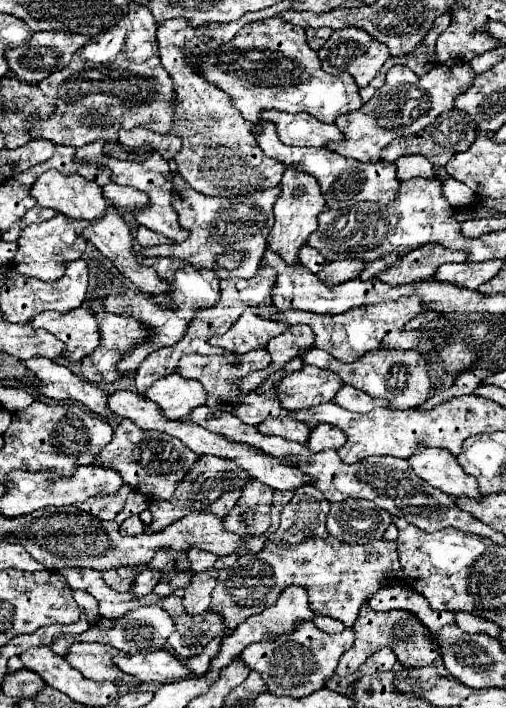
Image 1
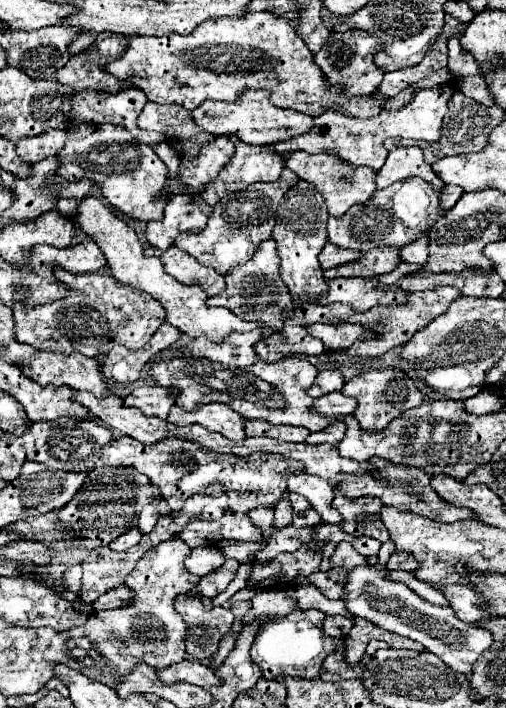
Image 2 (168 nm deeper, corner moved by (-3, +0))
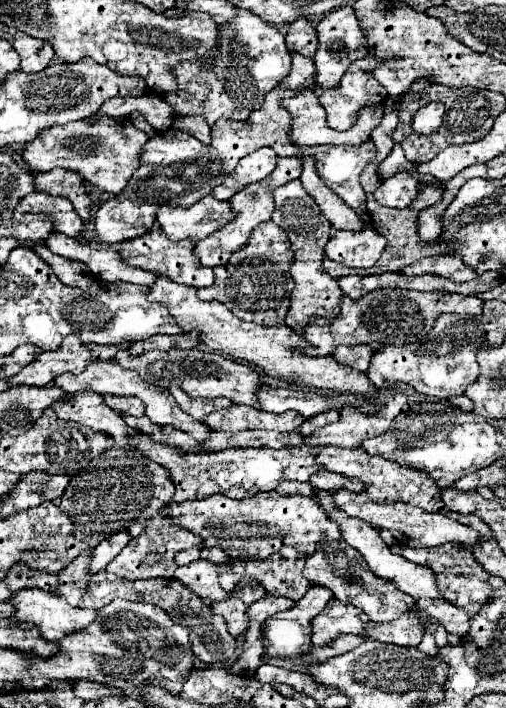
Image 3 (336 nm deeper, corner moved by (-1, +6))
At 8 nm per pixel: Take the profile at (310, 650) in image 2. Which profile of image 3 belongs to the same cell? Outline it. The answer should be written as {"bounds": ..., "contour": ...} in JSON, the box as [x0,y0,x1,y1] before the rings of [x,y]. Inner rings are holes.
{"bounds":[263,585,333,659],"contour":[[[311,585],[307,589],[305,597],[299,599],[293,609],[273,615],[265,623],[265,631],[263,631],[265,651],[277,659],[299,659],[299,657],[303,657],[311,647],[311,619],[313,619],[313,615],[319,615],[325,609],[329,599],[333,599],[333,593],[329,593],[329,589],[319,587],[319,585]]]}

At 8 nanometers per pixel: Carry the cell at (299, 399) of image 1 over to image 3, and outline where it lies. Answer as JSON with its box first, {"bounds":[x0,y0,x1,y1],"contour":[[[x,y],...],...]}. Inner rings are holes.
{"bounds":[335,345,373,371],"contour":[[[369,345],[339,346],[339,349],[335,353],[337,353],[339,361],[349,363],[355,369],[367,371],[369,359],[373,355],[373,349],[369,349]]]}

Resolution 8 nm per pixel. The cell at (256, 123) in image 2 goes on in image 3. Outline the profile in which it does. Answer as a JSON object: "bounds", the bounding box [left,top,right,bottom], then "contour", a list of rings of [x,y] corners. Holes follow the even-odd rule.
{"bounds":[163,9,291,125],"contour":[[[239,9],[233,19],[221,25],[219,41],[221,47],[211,65],[185,61],[185,65],[173,69],[173,75],[177,77],[177,93],[165,93],[163,99],[171,105],[175,115],[199,115],[209,125],[221,117],[245,121],[253,111],[249,105],[261,103],[263,97],[291,71],[291,55],[285,47],[283,33],[245,9]]]}

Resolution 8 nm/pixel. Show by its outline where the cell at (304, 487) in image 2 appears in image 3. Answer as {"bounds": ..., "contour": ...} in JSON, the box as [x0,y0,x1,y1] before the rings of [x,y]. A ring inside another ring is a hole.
{"bounds":[317,491,441,599],"contour":[[[317,491],[317,499],[321,501],[321,505],[325,505],[325,511],[329,513],[329,517],[333,517],[333,521],[339,523],[341,527],[341,535],[347,541],[347,545],[351,545],[353,549],[357,549],[363,559],[367,561],[369,569],[381,577],[381,579],[389,579],[393,581],[403,593],[411,595],[411,597],[431,597],[431,599],[441,599],[441,591],[437,589],[437,577],[433,575],[431,569],[423,567],[423,565],[413,565],[411,561],[405,561],[405,557],[401,555],[393,555],[389,551],[389,547],[383,543],[383,539],[379,537],[379,531],[373,529],[369,523],[361,521],[361,519],[353,519],[347,517],[345,513],[341,513],[333,503],[331,503],[331,495],[327,491]]]}

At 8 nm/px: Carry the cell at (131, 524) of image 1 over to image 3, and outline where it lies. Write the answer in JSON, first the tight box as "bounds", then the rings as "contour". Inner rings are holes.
{"bounds":[89,531,131,575],"contour":[[[119,531],[107,539],[103,539],[95,549],[93,549],[93,555],[91,555],[91,563],[89,563],[89,575],[93,573],[99,573],[101,569],[105,569],[121,551],[123,547],[131,541],[129,533],[127,531]]]}

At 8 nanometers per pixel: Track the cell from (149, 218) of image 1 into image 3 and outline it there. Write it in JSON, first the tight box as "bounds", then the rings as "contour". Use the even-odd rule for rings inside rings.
{"bounds":[21,115,147,193],"contour":[[[101,115],[95,121],[71,121],[67,125],[53,125],[43,129],[39,137],[23,145],[21,159],[33,171],[51,171],[55,167],[73,169],[83,175],[85,181],[107,193],[121,193],[139,167],[141,149],[147,143],[147,135],[135,129],[129,117],[107,117]]]}

